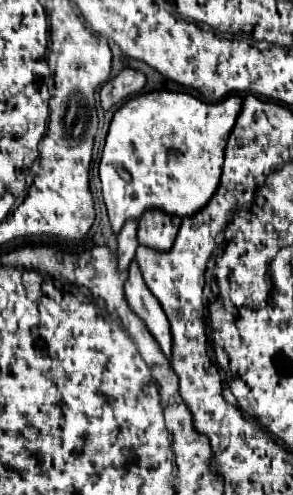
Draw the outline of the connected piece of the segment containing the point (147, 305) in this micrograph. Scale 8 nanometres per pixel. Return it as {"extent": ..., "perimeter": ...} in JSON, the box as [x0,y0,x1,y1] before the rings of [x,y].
{"extent":[124,261,172,357],"perimeter":[[[132,261],[128,267],[128,279],[124,283],[124,293],[126,293],[126,301],[128,301],[130,309],[146,323],[148,331],[160,343],[164,355],[170,357],[172,339],[170,339],[170,327],[168,327],[166,313],[162,311],[158,299],[146,287],[136,261]]]}

